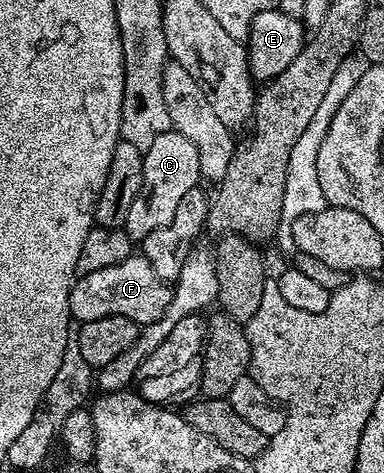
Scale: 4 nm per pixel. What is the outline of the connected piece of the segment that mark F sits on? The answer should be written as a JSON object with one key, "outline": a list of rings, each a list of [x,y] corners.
{"outline":[[[140,254],[128,256],[107,270],[93,270],[86,276],[78,275],[69,295],[69,315],[82,322],[108,316],[131,318],[139,326],[154,324],[164,314],[173,298],[173,289],[151,270],[151,262]]]}

